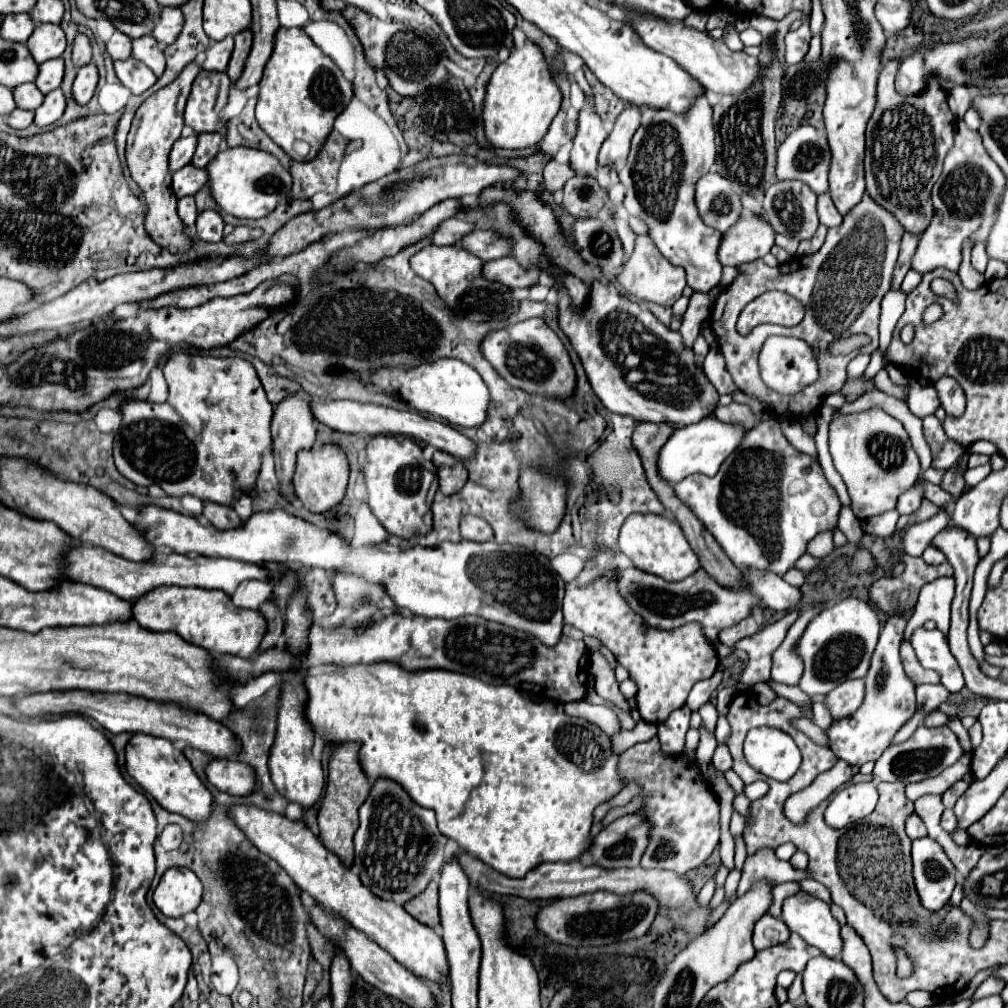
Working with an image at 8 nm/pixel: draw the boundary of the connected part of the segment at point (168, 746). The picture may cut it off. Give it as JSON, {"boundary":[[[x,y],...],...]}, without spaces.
{"boundary":[[[144,733],[132,735],[132,739],[126,745],[126,771],[164,809],[180,813],[192,821],[208,819],[212,807],[212,795],[206,789],[206,785],[198,779],[184,753],[176,751],[176,747],[168,739],[160,739]]]}

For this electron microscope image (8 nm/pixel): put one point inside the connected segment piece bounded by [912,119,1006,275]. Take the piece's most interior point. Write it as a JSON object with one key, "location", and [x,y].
{"location":[969,177]}

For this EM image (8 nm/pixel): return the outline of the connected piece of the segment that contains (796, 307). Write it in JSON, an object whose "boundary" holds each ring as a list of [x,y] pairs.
{"boundary":[[[764,293],[750,301],[738,317],[738,333],[748,335],[760,323],[778,323],[794,327],[802,321],[804,307],[786,293]]]}

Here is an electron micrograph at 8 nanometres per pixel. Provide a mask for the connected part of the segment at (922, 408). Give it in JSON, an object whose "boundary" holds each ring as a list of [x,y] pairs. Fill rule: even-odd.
{"boundary":[[[912,377],[910,379],[910,397],[908,397],[908,407],[910,411],[924,419],[926,415],[934,413],[938,407],[940,407],[940,401],[938,401],[938,393],[934,389],[932,383],[928,383],[928,379],[922,379],[922,377]]]}

